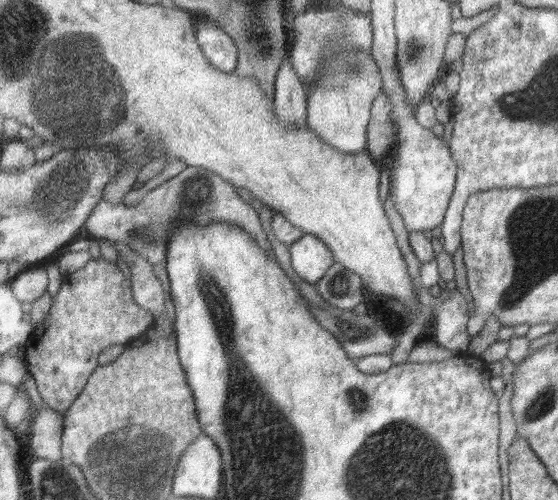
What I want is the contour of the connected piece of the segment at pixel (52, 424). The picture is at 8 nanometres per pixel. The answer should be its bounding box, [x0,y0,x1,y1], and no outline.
[28,409,65,461]

